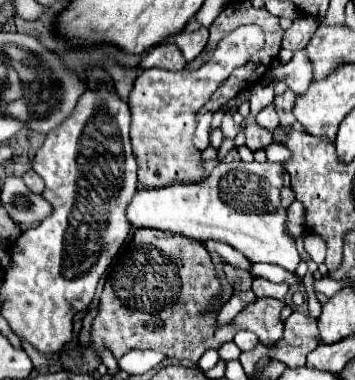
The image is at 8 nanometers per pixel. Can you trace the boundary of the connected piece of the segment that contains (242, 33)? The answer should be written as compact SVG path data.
M248 24L236 28L226 38L222 38L212 58L194 72L192 70L166 72L150 68L138 74L128 104L132 112L130 138L134 156L138 160L138 182L142 186L162 188L174 182L194 184L204 178L204 172L200 170L202 164L200 152L192 144L192 136L196 130L196 112L210 100L210 96L232 74L232 70L250 62L250 58L262 46L264 46L264 32L258 26Z

